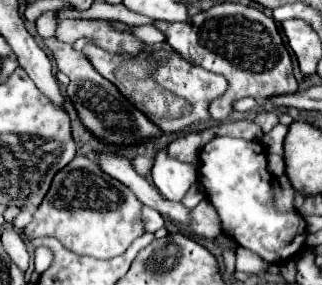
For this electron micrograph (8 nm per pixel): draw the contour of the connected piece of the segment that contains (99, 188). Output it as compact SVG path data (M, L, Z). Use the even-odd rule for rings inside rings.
M76 155L70 165L62 167L46 193L42 205L34 211L32 221L22 229L24 237L56 237L66 249L96 259L112 259L122 255L134 237L144 233L140 221L142 203L110 175L102 173L96 161Z

